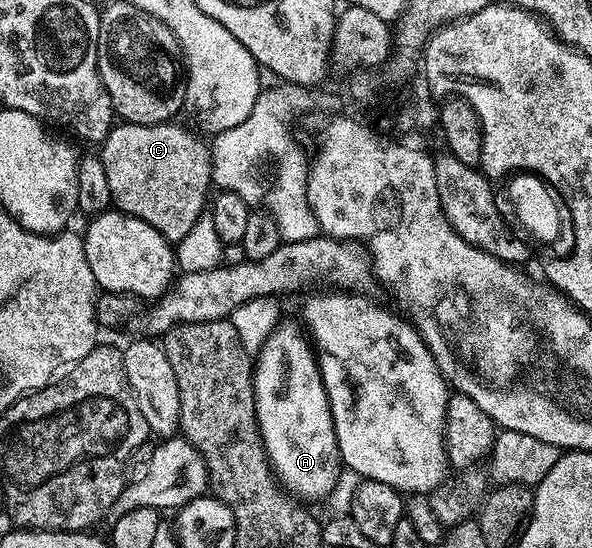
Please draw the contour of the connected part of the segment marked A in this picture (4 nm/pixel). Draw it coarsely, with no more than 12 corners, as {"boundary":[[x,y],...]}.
{"boundary":[[285,323],[254,363],[258,428],[310,500],[340,456],[316,353]]}

